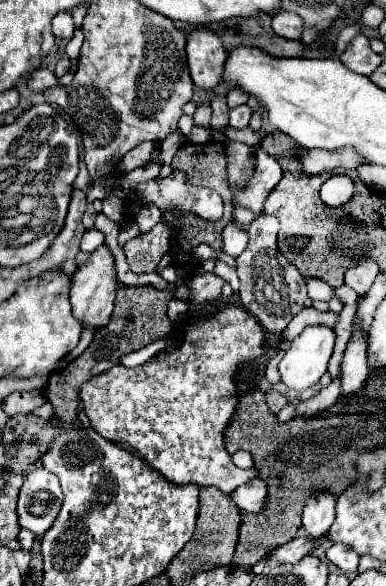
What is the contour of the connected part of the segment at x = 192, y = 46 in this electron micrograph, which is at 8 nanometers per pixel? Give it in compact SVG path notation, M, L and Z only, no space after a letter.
M206 29L192 31L186 41L186 55L190 77L196 87L214 89L222 83L226 51L216 33Z

